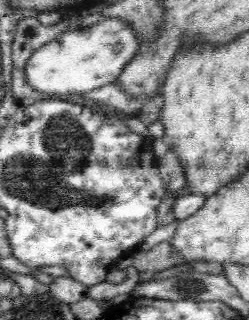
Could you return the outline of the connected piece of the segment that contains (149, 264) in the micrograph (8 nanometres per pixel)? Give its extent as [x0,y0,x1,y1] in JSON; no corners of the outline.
[133,241,182,284]

